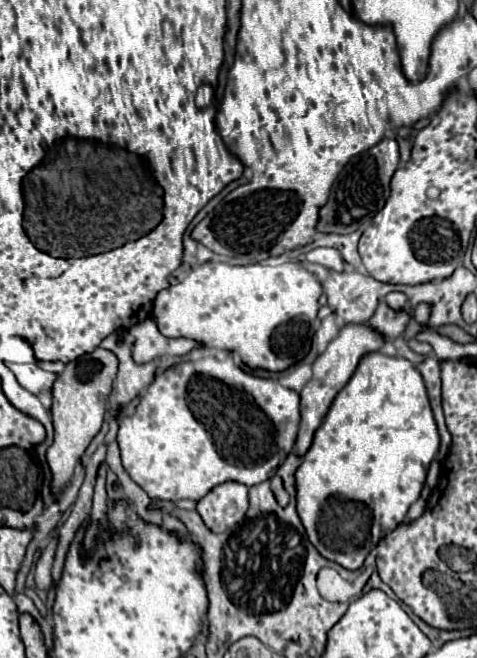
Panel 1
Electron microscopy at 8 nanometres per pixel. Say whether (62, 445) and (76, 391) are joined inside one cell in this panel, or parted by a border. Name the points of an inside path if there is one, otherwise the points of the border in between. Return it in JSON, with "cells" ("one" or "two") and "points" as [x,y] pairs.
{"cells":"one","points":[[71,418]]}

